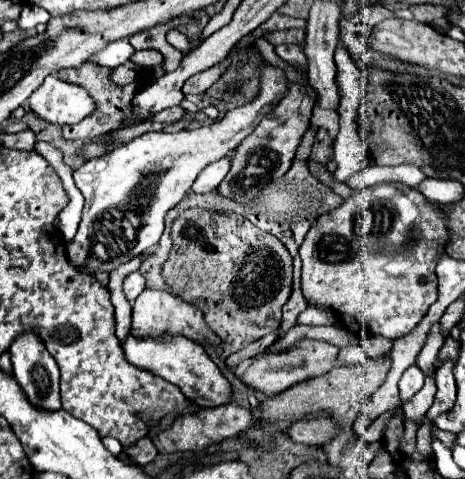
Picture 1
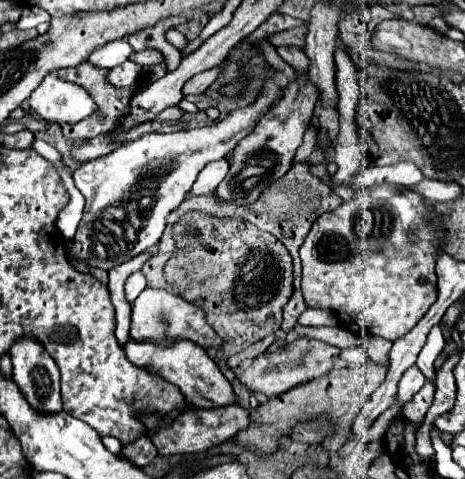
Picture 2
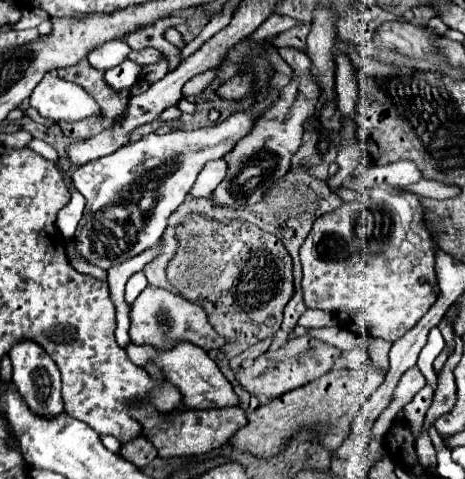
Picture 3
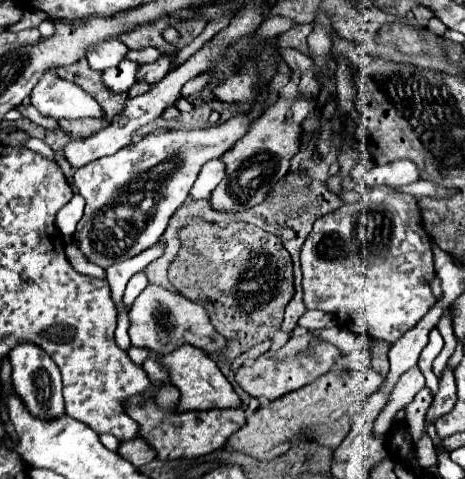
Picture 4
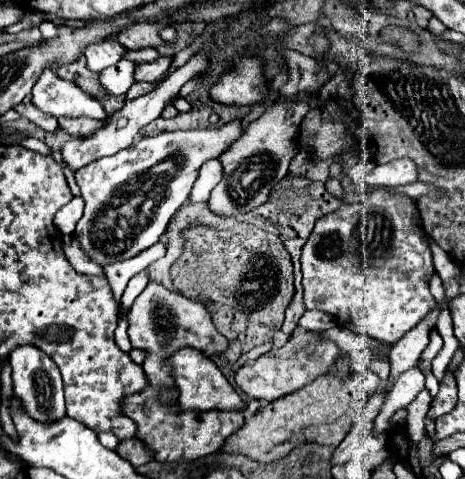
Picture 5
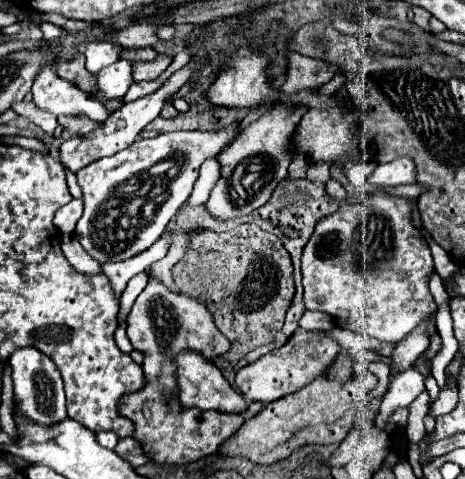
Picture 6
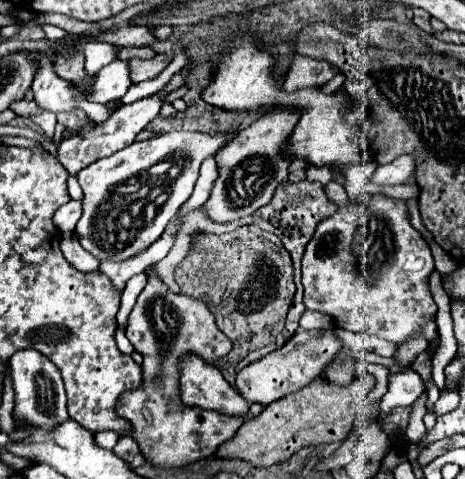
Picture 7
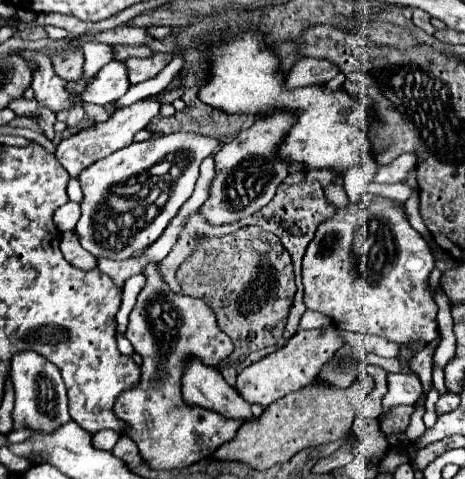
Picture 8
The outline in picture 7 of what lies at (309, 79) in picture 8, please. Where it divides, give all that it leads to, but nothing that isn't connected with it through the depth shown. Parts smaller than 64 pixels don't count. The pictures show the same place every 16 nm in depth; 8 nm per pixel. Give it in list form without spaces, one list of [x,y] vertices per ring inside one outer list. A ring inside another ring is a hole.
[[[292,54],[292,64],[286,74],[284,92],[296,92],[302,88],[320,88],[336,76],[336,68],[332,68],[326,60],[314,60],[308,56]]]

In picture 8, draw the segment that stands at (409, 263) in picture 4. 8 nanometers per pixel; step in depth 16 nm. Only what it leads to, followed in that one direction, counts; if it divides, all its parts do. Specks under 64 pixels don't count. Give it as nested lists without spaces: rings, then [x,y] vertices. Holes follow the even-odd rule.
[[[378,196],[368,204],[340,208],[332,220],[320,224],[302,260],[304,304],[330,316],[342,330],[374,334],[396,344],[412,338],[432,342],[438,338],[438,308],[428,286],[432,268],[430,246],[410,226],[406,206]]]

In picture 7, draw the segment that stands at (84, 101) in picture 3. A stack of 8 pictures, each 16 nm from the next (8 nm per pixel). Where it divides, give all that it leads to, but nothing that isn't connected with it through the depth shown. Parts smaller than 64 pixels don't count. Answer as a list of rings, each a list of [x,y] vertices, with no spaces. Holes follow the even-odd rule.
[[[44,64],[44,68],[40,68],[32,84],[32,92],[34,92],[34,102],[40,108],[50,110],[54,114],[62,114],[62,112],[70,114],[82,110],[90,120],[98,124],[110,116],[104,104],[86,100],[84,92],[80,92],[60,76],[56,76],[52,64]]]

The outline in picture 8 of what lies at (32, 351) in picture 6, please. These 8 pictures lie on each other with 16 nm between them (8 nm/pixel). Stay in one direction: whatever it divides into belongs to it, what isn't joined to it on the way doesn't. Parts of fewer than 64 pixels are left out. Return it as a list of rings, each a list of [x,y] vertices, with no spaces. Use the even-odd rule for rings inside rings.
[[[16,352],[12,358],[12,370],[10,378],[14,384],[16,392],[16,404],[14,404],[14,432],[8,434],[10,442],[24,442],[34,430],[44,430],[44,432],[54,432],[62,424],[70,422],[68,414],[68,398],[66,398],[66,388],[60,376],[60,370],[40,356],[38,352]]]

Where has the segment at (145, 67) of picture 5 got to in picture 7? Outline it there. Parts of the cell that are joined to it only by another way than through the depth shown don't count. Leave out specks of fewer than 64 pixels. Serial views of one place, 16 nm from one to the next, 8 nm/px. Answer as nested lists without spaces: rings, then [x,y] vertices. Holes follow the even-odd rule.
[[[156,54],[156,58],[152,60],[130,60],[130,70],[132,70],[132,82],[142,82],[142,80],[154,80],[168,64],[170,64],[172,56],[168,54]]]

